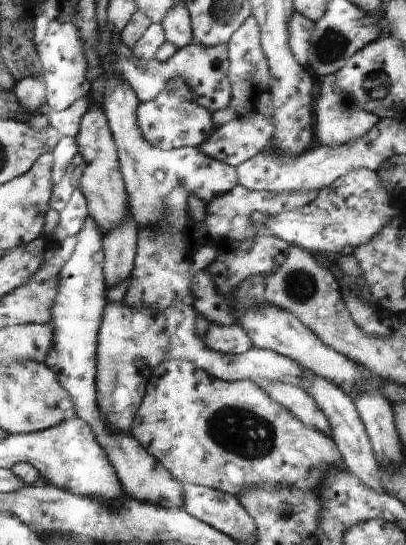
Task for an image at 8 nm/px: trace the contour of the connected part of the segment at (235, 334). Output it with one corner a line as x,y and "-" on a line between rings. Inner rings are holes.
236,323
233,326
211,326
207,332
209,334
205,336
205,344
217,352
221,350
227,354
239,355
254,348
249,333

